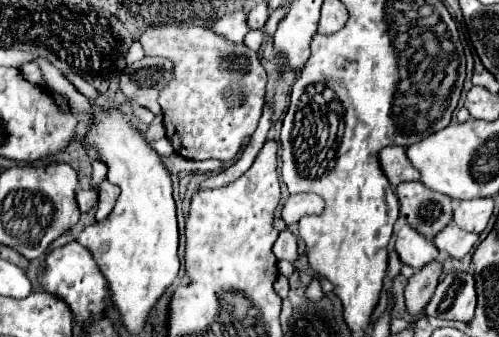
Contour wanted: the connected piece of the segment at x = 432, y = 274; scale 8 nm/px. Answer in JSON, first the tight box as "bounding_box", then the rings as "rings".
{"bounding_box":[405,255,443,321],"rings":[[[443,255],[437,257],[437,261],[431,261],[431,265],[425,265],[421,271],[415,271],[405,285],[405,305],[407,313],[413,317],[413,321],[421,319],[423,309],[431,301],[435,287],[439,283],[439,277],[443,273]]]}

